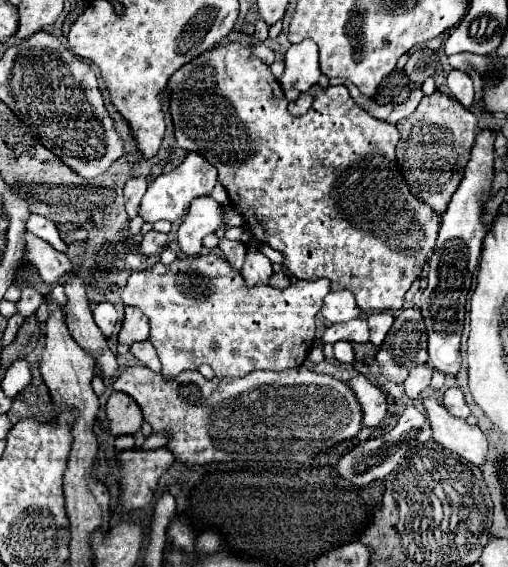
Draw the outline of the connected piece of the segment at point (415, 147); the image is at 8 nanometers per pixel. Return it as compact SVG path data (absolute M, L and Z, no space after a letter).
M435 91L429 97L423 97L415 113L397 123L401 139L397 143L395 155L401 175L405 177L411 193L431 205L435 215L443 215L451 195L463 179L463 169L469 161L469 151L477 131L477 115L459 105L447 93Z

